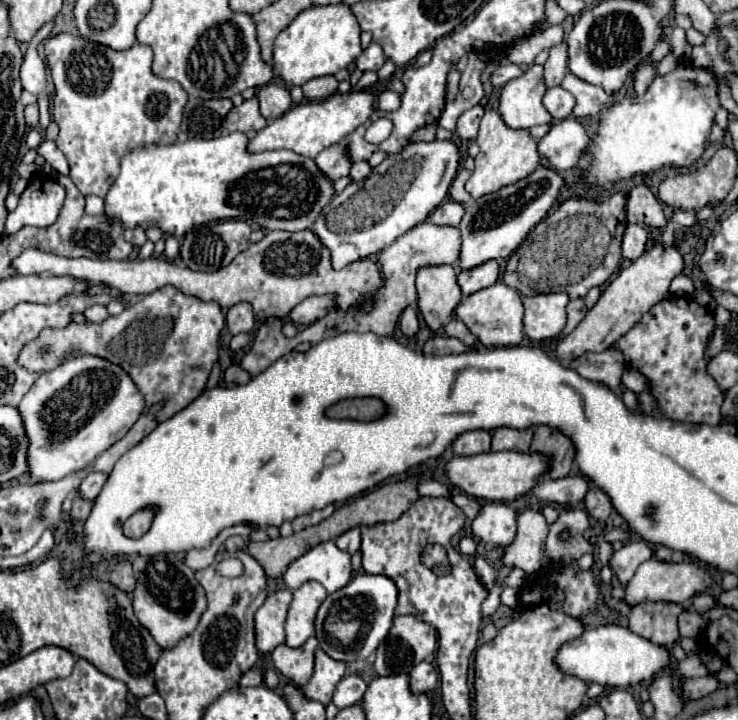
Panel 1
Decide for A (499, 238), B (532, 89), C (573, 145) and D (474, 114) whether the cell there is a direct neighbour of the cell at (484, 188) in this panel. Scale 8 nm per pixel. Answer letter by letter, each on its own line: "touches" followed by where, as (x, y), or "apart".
A: touches (508, 185)
B: touches (507, 124)
C: touches (539, 152)
D: touches (479, 124)

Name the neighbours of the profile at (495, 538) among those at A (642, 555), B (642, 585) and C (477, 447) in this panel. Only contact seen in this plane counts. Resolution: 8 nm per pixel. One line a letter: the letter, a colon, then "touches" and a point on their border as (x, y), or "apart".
A: apart
B: apart
C: apart

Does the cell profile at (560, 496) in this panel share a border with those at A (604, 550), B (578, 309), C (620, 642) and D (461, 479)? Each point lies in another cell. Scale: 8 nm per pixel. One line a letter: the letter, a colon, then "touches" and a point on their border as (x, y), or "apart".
A: apart
B: apart
C: apart
D: touches (537, 484)

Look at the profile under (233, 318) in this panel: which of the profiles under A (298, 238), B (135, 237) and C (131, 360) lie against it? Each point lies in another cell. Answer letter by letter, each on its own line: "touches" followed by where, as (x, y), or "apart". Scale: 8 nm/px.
A: touches (247, 303)
B: apart
C: touches (224, 320)

